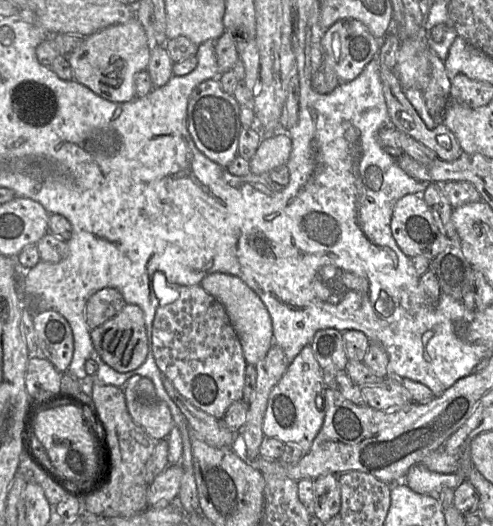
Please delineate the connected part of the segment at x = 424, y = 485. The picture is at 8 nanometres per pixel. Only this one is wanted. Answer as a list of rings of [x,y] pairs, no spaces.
[[[422,464],[413,465],[405,477],[405,484],[414,492],[429,494],[437,500],[443,488],[456,489],[463,481],[464,477],[458,473],[441,474]]]

